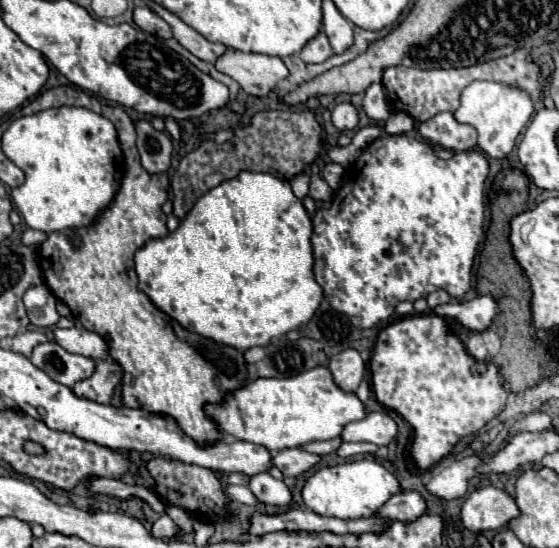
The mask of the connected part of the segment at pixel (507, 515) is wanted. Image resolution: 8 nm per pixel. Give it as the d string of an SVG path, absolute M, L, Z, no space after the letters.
M482 486L474 490L462 506L462 524L472 532L498 530L520 516L516 500L500 488Z

